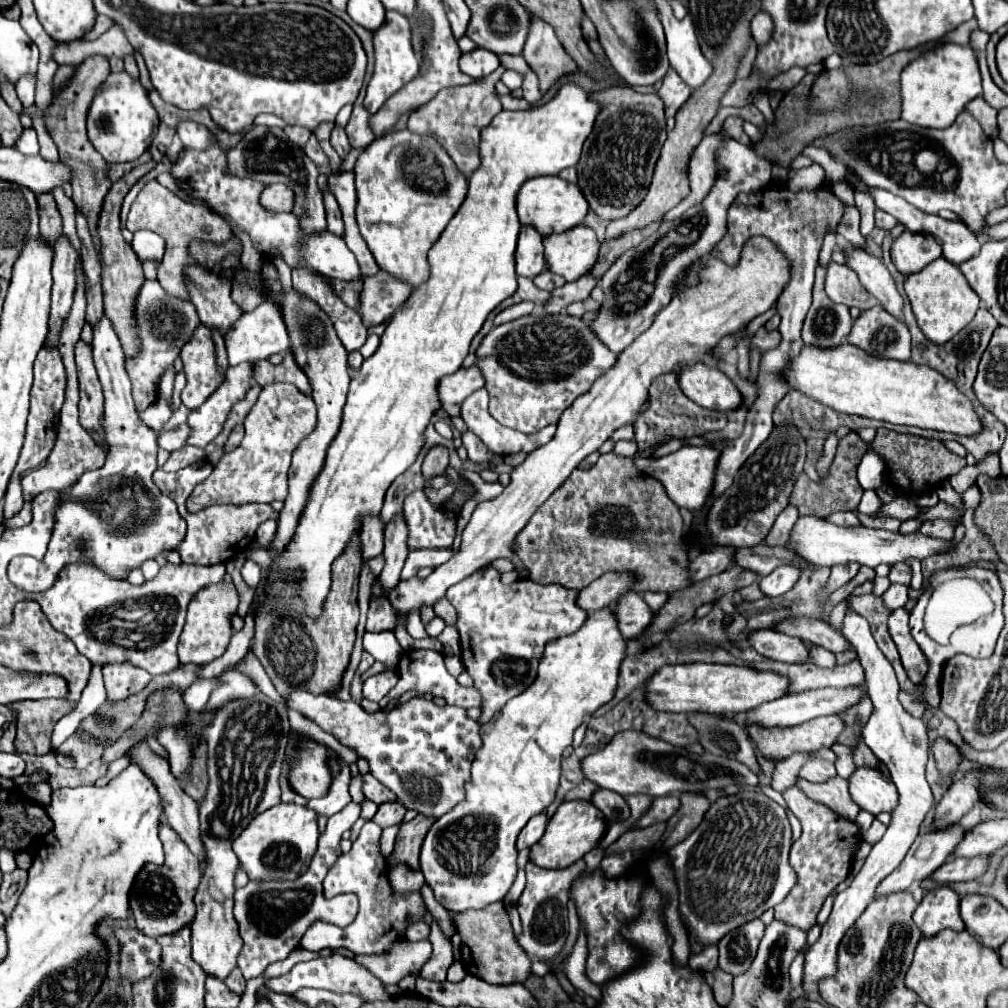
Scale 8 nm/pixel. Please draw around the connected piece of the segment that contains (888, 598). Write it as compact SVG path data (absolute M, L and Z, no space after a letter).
M891 584L889 590L883 594L883 600L885 600L885 606L887 608L901 608L909 598L909 586L903 586L903 584Z

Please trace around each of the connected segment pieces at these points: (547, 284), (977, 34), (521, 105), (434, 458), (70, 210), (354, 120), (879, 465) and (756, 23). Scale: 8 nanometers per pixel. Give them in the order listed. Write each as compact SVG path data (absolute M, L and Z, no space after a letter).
M545 270L545 272L539 274L539 276L535 276L533 282L535 282L537 288L541 288L541 290L549 290L549 292L555 290L555 288L561 288L561 286L565 284L565 280L563 280L561 276L557 276L557 274L549 272L549 270Z
M980 29L974 30L970 35L970 44L972 48L978 51L985 51L990 35Z
M497 94L497 98L501 100L503 110L531 110L531 108L533 108L531 104L527 104L527 100L523 100L523 98L513 98L511 94L505 94L505 96Z
M435 446L431 452L427 452L427 456L423 460L423 466L421 466L423 478L429 480L429 478L435 478L435 476L441 476L447 466L449 466L447 448L445 446Z
M55 188L53 196L55 196L57 208L59 208L61 218L63 218L63 234L67 236L67 240L71 240L71 246L73 246L73 248L77 250L77 254L79 254L81 244L79 244L79 236L77 236L77 232L75 232L75 204L73 204L71 198L67 198L67 196L63 194L63 188Z
M355 104L353 106L351 120L345 126L347 136L349 136L349 142L351 142L353 148L365 148L365 146L369 146L375 140L371 128L369 128L369 116L371 114L361 104Z
M867 448L865 456L861 458L857 468L857 480L863 490L877 490L885 482L885 462L873 448Z
M757 12L755 18L751 20L751 34L759 46L767 44L773 32L773 20L765 12Z

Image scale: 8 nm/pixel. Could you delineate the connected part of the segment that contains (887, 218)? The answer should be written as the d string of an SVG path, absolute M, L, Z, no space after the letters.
M883 210L875 214L875 222L877 222L877 226L883 228L883 230L893 230L895 226L899 226L899 220L895 220L891 214L887 214L887 212L883 212Z

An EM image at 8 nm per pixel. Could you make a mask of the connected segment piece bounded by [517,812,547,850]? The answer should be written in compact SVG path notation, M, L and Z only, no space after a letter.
M541 812L537 816L533 816L527 826L521 830L519 838L517 838L517 850L523 850L523 848L531 848L545 832L545 826L547 826L547 816Z

